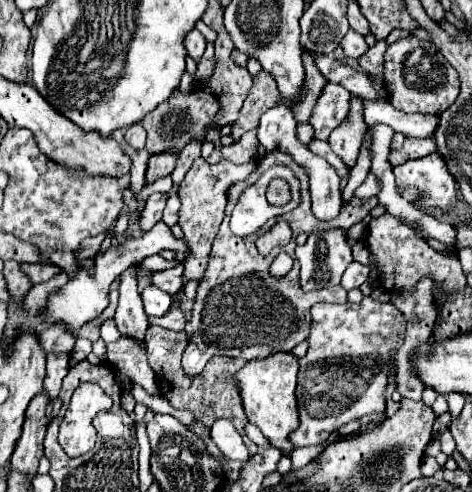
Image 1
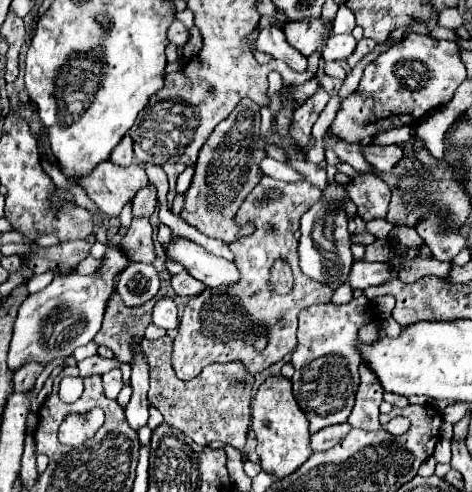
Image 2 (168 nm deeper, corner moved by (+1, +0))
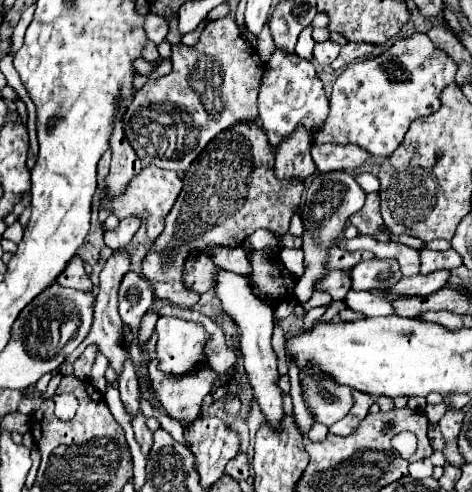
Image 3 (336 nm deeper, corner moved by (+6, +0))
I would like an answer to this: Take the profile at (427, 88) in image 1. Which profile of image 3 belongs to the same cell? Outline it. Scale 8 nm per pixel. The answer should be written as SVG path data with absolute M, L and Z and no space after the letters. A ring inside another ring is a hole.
M414 33L398 39L382 55L346 67L336 79L330 95L330 113L316 143L352 143L370 155L388 157L396 151L414 119L426 117L440 107L440 91L454 83L454 75L456 65L452 65L452 59L440 53L426 35Z

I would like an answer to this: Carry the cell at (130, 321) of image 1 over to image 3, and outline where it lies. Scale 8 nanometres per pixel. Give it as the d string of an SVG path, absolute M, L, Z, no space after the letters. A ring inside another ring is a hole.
M136 415L132 419L132 427L134 427L134 435L136 435L136 441L138 441L142 453L148 455L148 451L152 447L152 431L148 431L148 427L146 427L144 421L146 421L144 415Z

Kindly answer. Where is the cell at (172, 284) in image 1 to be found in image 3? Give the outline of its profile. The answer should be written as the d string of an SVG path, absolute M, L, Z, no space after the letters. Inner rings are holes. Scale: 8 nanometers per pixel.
M192 257L188 265L184 265L184 283L190 289L196 289L198 293L206 293L212 287L216 287L216 275L220 273L220 267L210 257Z

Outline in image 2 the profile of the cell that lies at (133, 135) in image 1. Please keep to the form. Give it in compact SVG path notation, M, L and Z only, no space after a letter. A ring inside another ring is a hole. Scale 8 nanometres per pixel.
M125 135L119 145L111 153L111 161L117 165L131 165L133 163L133 139Z

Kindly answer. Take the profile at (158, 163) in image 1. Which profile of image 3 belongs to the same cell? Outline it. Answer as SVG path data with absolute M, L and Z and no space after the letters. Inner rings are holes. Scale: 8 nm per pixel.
M132 217L132 219L122 219L120 221L120 225L114 229L114 231L106 231L104 233L104 243L110 247L110 249L124 249L130 241L132 241L132 237L134 237L134 233L138 231L138 227L140 227L140 221L136 221L136 217Z

